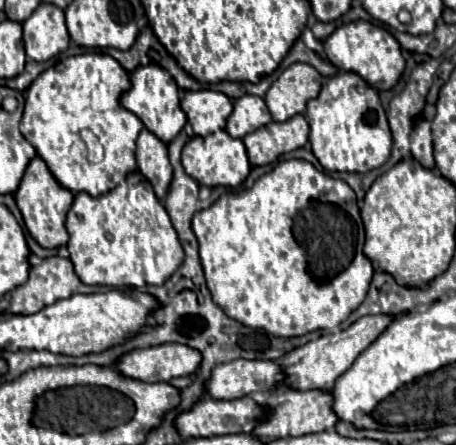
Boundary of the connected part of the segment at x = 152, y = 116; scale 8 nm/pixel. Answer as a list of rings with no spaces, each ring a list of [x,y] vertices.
[[[158,65],[138,67],[138,71],[134,71],[130,77],[132,77],[132,87],[122,95],[122,105],[128,111],[132,111],[144,123],[144,127],[150,133],[154,133],[160,141],[170,143],[182,131],[182,127],[186,125],[186,115],[180,109],[180,89],[178,89],[178,85]]]

